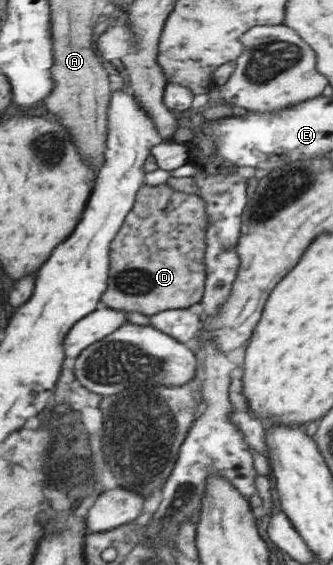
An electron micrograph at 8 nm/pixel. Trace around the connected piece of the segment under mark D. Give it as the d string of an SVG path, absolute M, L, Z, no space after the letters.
M158 183L157 186L144 184L137 191L133 208L110 243L108 287L100 301L112 309L143 312L151 317L157 312L186 309L200 302L204 295L207 276L204 254L207 248L206 230L208 226L206 202L201 195L179 192L167 183Z

